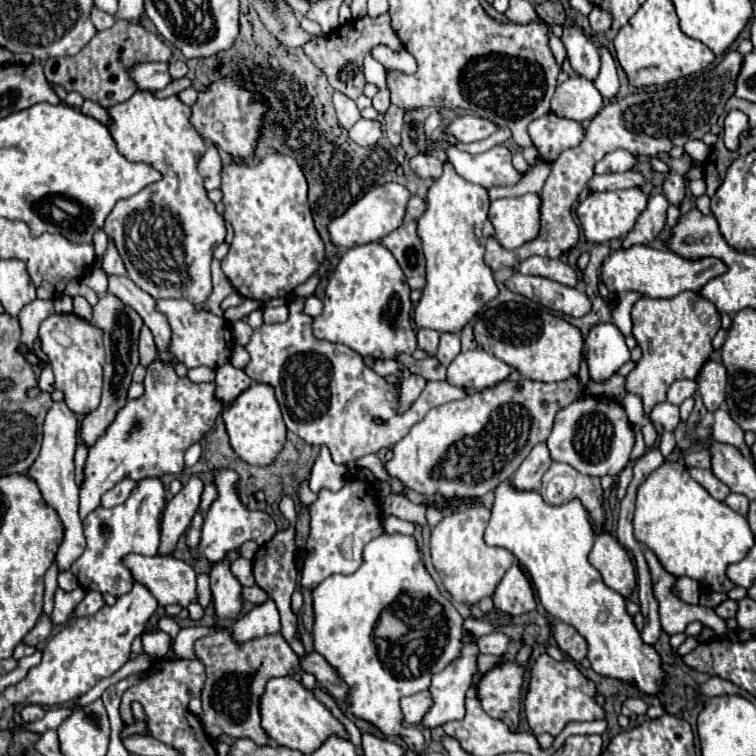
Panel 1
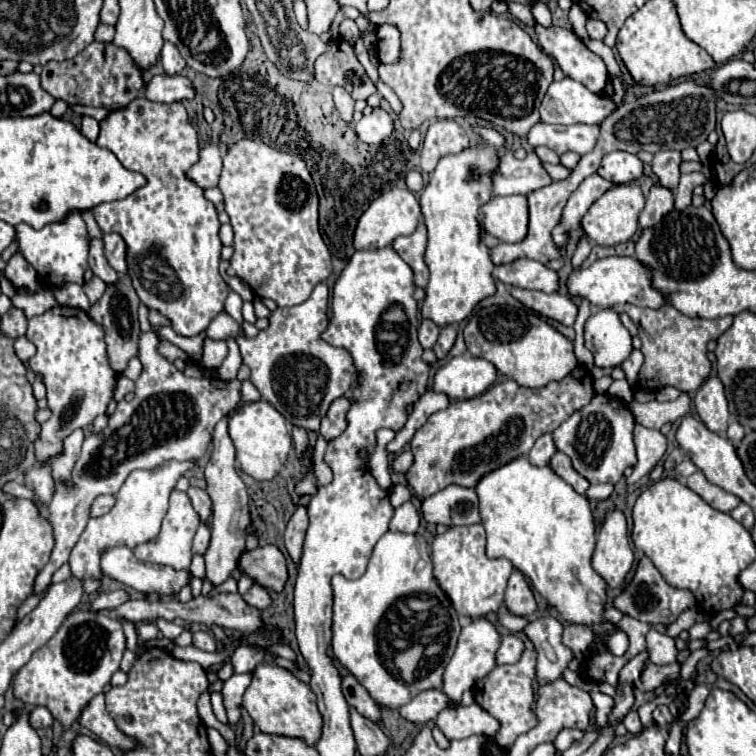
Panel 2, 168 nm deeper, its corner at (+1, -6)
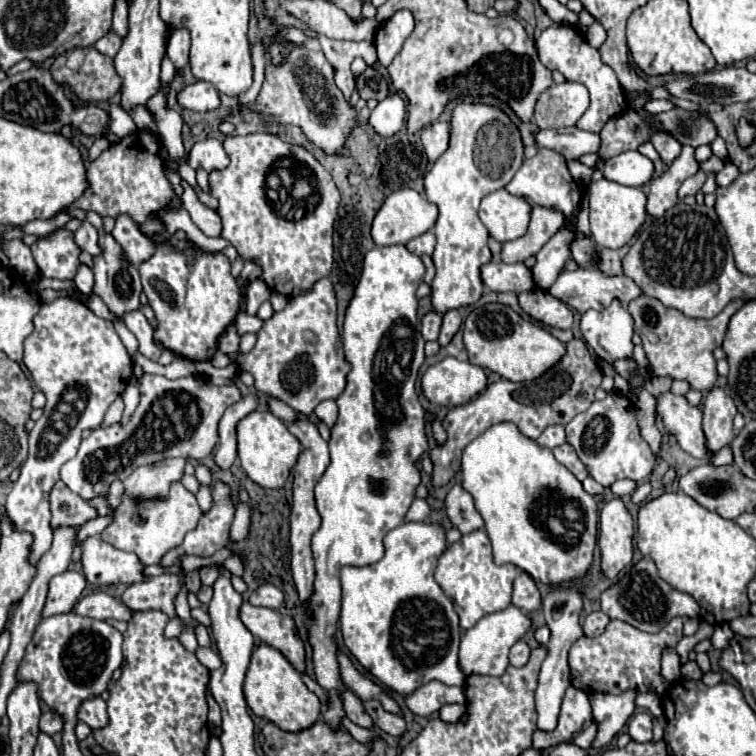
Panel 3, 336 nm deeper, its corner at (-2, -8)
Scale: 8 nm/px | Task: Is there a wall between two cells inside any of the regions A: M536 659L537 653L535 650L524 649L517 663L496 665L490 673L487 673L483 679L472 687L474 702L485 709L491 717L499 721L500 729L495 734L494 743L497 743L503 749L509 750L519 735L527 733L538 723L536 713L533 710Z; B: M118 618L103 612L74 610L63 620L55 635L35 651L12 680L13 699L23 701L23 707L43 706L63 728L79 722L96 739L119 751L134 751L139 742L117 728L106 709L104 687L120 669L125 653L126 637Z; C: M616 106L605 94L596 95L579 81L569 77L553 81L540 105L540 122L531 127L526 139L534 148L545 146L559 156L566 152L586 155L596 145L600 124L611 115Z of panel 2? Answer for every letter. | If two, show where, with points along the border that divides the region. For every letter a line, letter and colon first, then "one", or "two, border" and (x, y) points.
A: one
B: two, border (101, 692), (81, 710), (78, 721)
C: two, border (540, 121), (566, 125), (579, 122), (599, 124)

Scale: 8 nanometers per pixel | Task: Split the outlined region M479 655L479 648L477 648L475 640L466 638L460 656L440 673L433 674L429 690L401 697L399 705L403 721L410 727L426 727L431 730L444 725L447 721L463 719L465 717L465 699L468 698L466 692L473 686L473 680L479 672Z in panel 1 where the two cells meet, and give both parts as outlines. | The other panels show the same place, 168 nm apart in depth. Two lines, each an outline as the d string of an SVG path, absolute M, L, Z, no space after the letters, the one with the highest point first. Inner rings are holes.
M466 638L460 652L460 656L448 664L440 673L435 673L431 677L429 692L432 694L433 705L422 718L420 727L433 729L444 725L447 721L461 720L465 717L465 699L468 688L473 686L473 680L478 670L479 648L474 639Z
M425 690L415 695L401 697L399 705L403 721L410 727L420 727L422 718L433 705L432 694L429 690Z

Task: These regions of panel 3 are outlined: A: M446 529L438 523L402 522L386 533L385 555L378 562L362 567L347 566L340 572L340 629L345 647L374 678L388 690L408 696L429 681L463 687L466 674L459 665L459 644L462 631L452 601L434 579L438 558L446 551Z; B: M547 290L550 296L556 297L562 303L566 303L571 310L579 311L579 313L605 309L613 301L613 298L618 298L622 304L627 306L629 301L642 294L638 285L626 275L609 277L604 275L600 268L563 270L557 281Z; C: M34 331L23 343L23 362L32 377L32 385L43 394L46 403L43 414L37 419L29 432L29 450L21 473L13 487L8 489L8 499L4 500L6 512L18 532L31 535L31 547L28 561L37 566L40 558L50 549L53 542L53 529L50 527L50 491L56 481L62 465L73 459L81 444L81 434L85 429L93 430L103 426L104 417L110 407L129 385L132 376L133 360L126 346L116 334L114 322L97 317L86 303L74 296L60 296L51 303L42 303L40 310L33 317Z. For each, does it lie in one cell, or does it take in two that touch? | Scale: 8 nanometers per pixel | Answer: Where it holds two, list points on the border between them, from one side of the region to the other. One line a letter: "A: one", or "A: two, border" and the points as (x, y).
A: one
B: one
C: one

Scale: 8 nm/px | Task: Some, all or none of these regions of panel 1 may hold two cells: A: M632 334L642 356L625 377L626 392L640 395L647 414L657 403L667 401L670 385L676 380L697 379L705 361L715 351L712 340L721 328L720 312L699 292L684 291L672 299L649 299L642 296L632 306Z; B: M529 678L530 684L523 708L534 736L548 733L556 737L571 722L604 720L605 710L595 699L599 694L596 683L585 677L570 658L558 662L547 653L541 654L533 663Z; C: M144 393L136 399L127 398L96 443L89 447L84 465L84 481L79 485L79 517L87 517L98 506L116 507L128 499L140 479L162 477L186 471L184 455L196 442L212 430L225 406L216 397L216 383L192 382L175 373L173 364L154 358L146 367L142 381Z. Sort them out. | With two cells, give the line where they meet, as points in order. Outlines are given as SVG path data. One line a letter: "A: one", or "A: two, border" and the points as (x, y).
A: one
B: one
C: two, border (136, 482), (131, 478), (120, 480), (100, 498), (101, 505)

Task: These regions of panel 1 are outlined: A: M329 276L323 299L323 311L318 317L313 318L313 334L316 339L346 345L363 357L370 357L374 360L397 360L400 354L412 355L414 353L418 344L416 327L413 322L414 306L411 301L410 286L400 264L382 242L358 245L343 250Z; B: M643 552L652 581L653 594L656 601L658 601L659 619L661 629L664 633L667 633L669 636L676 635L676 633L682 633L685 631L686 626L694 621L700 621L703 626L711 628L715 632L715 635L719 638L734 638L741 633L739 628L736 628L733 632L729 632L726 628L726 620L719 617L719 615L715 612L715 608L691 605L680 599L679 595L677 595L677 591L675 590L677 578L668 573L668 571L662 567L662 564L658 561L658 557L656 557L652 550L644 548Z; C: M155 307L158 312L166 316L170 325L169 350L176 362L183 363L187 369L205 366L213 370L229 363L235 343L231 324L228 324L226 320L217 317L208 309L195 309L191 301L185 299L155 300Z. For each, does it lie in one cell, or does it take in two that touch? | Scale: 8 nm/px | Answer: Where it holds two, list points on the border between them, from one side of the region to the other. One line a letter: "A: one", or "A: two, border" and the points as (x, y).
A: one
B: one
C: one

